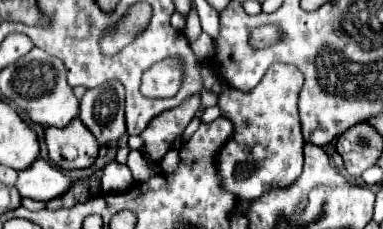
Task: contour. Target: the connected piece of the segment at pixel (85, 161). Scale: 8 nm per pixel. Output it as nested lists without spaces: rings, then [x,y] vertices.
[[[80,119],[62,129],[46,127],[46,145],[50,161],[64,171],[92,167],[100,149],[92,131]]]

